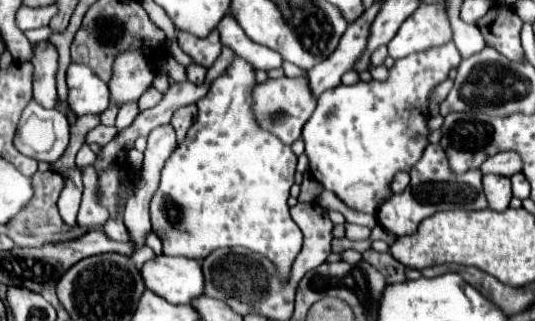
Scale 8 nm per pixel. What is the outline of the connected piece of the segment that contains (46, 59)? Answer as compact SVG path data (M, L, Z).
M41 41L33 45L33 97L49 109L55 109L57 85L55 75L59 69L59 53L51 41Z

